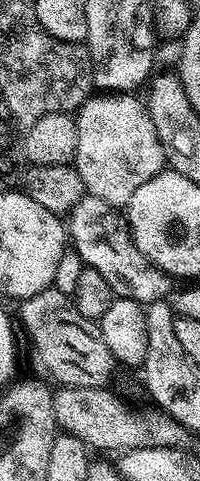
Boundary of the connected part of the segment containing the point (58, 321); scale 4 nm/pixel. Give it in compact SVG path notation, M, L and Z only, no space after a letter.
M50 286L42 293L23 300L19 307L20 319L36 345L41 365L57 379L60 387L103 387L108 383L114 368L110 349L106 349L106 341L102 341L99 326L82 317L69 296Z

